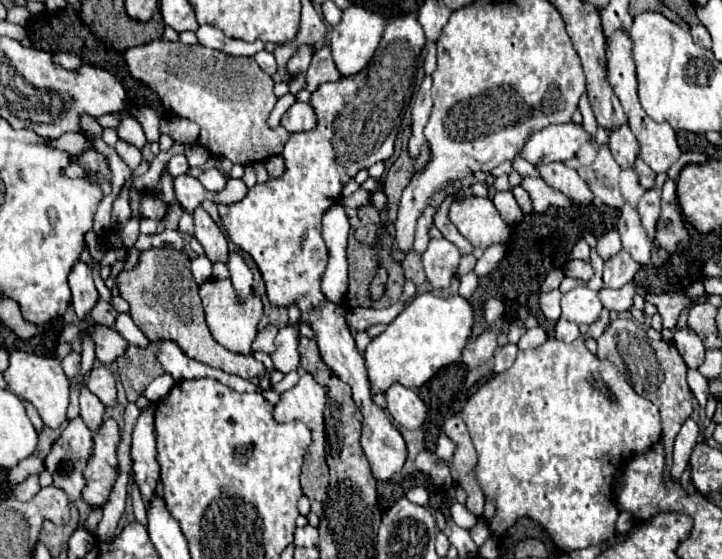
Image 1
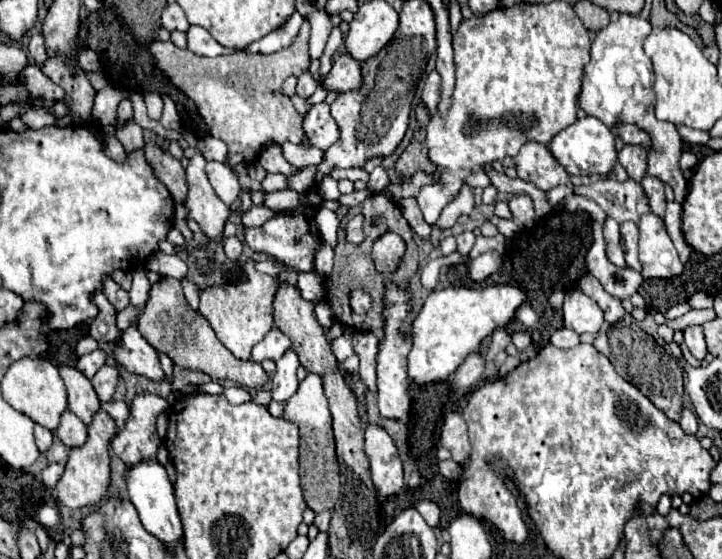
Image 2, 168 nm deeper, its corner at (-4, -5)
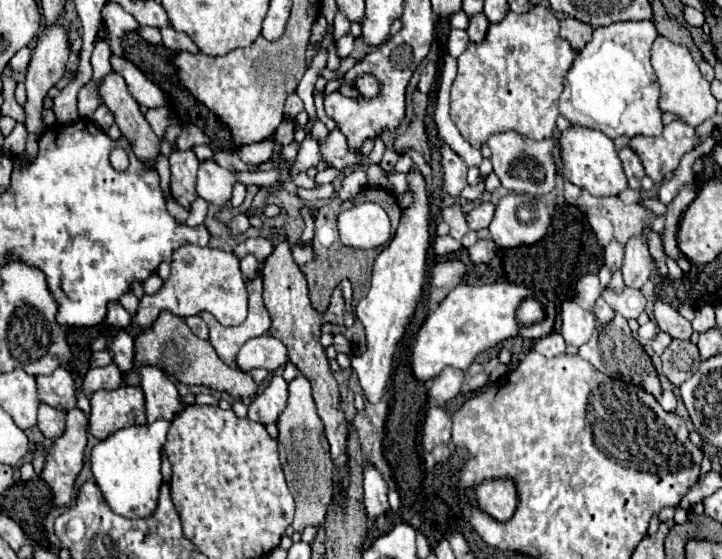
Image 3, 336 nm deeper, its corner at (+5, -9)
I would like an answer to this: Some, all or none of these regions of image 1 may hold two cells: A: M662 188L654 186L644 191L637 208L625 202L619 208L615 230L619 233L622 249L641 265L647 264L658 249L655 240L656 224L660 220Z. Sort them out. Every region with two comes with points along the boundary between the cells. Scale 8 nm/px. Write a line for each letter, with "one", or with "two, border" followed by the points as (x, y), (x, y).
A: two, border (636, 208), (640, 222), (654, 248)

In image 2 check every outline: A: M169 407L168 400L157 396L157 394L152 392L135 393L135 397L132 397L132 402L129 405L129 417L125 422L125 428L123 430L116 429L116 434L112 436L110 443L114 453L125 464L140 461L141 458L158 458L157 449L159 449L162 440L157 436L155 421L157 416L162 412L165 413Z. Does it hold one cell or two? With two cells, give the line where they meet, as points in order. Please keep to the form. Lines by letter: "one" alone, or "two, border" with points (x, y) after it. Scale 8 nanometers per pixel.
A: one

